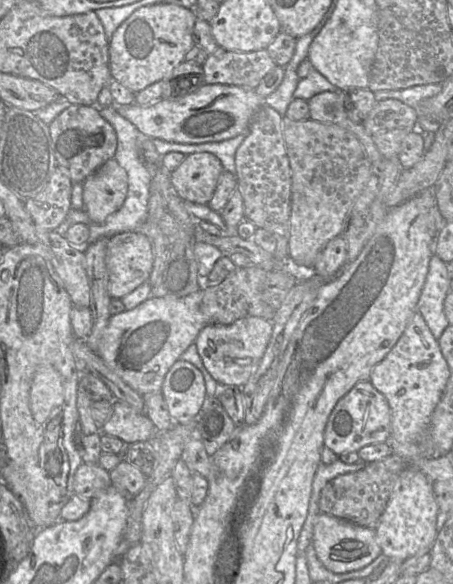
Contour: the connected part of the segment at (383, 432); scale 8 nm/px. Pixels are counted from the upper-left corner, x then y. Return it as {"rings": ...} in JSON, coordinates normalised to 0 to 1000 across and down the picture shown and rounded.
{"rings":[[[797,652],[757,678],[733,702],[715,738],[715,764],[746,783],[790,774],[797,767],[859,757],[863,745],[863,700],[852,680],[817,652]]]}

